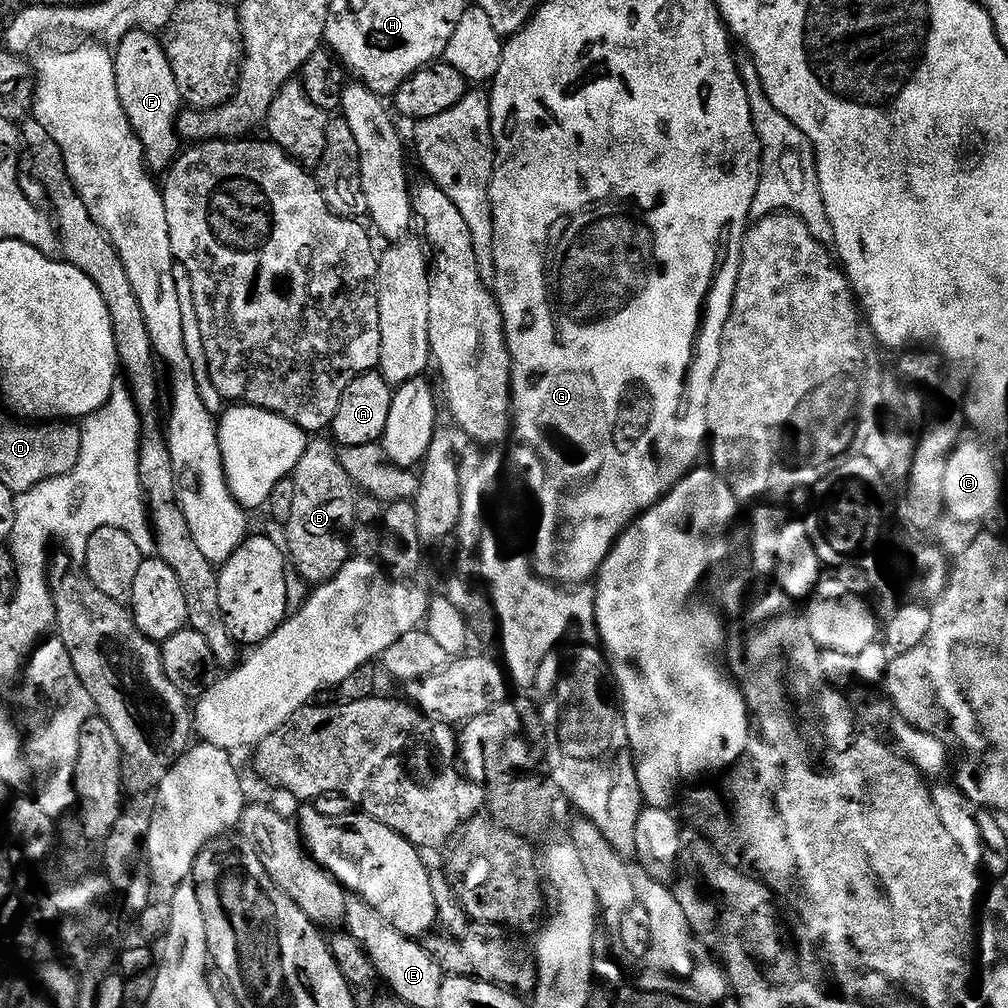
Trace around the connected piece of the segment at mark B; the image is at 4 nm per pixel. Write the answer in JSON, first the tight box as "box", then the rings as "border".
{"box":[286,438,358,586],"border":[[[324,438],[309,439],[306,450],[291,475],[295,491],[294,506],[290,506],[286,521],[286,552],[290,557],[291,567],[301,579],[312,586],[324,584],[332,576],[336,576],[338,570],[349,560],[350,533],[356,523],[358,503],[357,489],[340,465],[337,445],[331,439],[320,439]]]}

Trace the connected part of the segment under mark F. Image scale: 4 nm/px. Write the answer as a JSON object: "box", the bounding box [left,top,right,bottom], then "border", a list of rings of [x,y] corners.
{"box":[114,30,182,174],"border":[[[137,30],[123,36],[114,48],[114,70],[118,98],[122,98],[122,110],[126,110],[132,129],[142,142],[144,162],[153,173],[164,174],[182,151],[182,141],[177,131],[182,97],[174,70],[170,70],[170,62],[164,53],[163,43],[152,36],[155,35],[148,30]]]}

